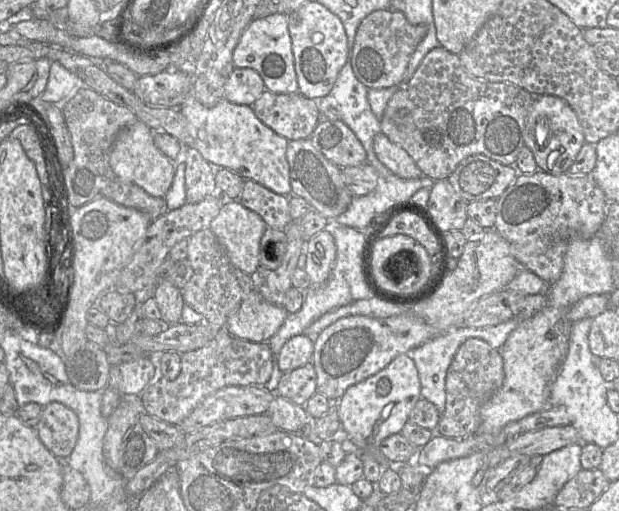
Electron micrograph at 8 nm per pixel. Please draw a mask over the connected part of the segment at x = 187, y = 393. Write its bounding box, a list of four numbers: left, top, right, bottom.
[141,328,274,426]

